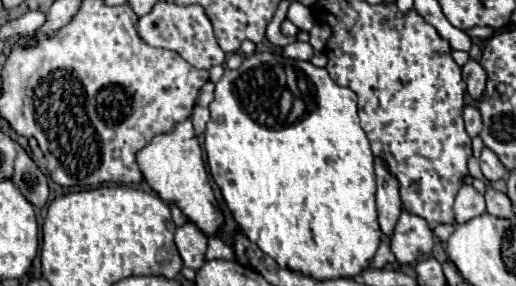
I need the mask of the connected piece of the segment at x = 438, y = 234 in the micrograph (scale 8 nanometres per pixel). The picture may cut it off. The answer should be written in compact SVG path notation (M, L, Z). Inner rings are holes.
M440 224L433 231L433 239L435 243L441 243L444 238L449 238L451 234L454 232L456 226L451 224Z

